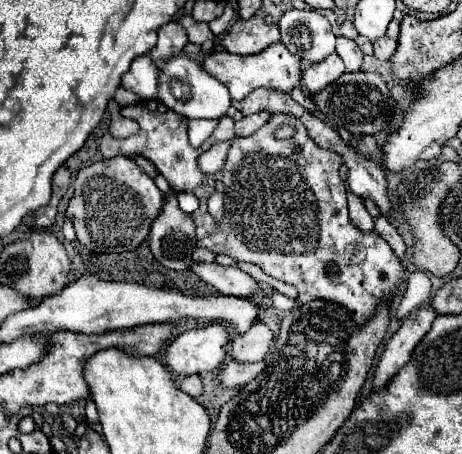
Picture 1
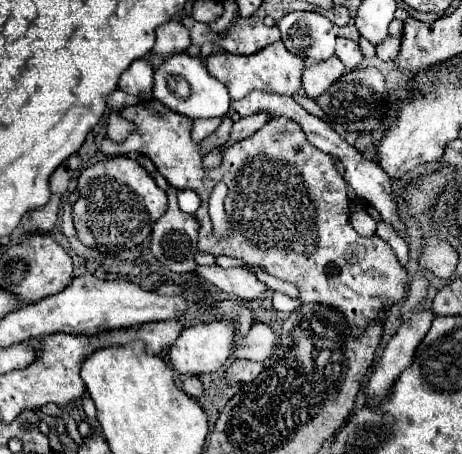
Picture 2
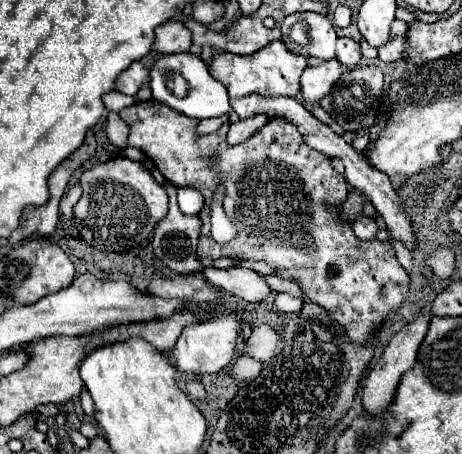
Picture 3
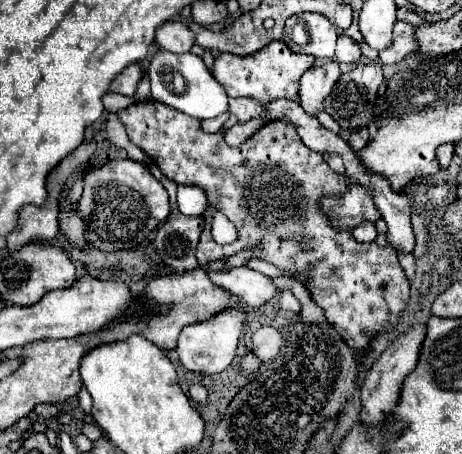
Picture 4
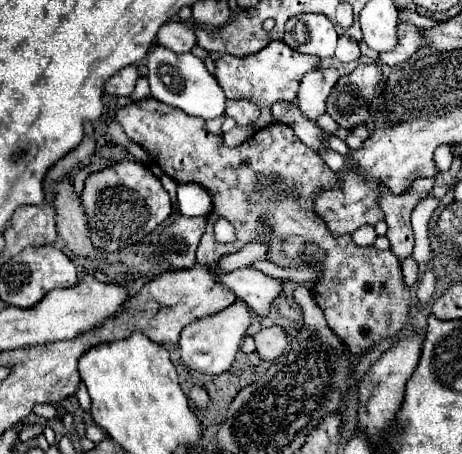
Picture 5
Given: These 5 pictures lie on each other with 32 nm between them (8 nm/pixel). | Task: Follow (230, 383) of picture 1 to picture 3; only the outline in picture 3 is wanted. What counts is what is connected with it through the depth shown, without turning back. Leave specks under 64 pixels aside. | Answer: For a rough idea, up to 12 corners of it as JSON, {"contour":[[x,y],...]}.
{"contour":[[242,358],[232,364],[232,376],[254,380],[260,362]]}

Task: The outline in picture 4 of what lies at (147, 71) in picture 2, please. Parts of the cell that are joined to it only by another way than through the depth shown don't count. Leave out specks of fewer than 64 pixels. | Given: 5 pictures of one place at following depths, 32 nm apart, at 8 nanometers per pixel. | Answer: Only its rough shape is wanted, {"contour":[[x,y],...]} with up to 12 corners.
{"contour":[[136,62],[124,68],[110,84],[110,92],[134,96],[146,76]]}

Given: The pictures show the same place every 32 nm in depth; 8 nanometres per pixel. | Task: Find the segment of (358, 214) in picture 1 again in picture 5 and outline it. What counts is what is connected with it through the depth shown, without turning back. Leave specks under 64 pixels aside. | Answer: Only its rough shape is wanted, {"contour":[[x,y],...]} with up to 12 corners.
{"contour":[[360,226],[352,232],[352,240],[360,246],[372,244],[374,226]]}

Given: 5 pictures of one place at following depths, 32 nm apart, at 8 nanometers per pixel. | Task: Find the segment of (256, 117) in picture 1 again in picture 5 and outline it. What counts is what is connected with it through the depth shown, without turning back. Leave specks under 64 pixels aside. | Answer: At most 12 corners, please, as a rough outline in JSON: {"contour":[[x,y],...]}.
{"contour":[[254,122],[224,134],[226,146],[240,146],[256,132]]}

